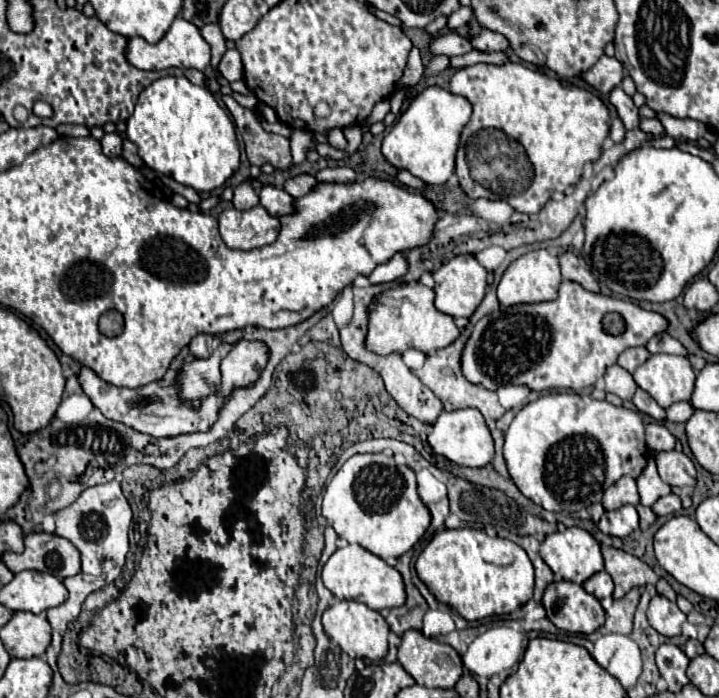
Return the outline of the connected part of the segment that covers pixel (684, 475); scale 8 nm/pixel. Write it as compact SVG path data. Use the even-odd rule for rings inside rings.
M662 451L656 457L658 473L662 481L674 487L694 487L696 485L696 467L694 463L678 451Z

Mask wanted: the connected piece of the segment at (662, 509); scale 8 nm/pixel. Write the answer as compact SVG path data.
M670 493L670 495L664 495L660 497L654 505L652 505L652 511L658 515L658 517L666 517L666 515L674 515L682 509L682 503L680 503L680 497Z

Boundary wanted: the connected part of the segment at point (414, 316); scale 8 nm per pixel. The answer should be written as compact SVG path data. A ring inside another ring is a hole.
M404 283L396 289L390 289L382 293L368 309L366 347L378 355L404 353L410 347L416 347L424 353L434 353L454 343L460 333L462 329L454 325L454 319L434 307L434 291L422 283Z

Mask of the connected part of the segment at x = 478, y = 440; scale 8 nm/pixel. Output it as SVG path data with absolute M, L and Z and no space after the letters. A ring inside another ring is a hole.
M478 409L444 411L436 419L436 423L430 427L428 441L438 455L442 455L448 461L462 465L462 467L486 467L494 459L494 439L492 439L490 429Z

